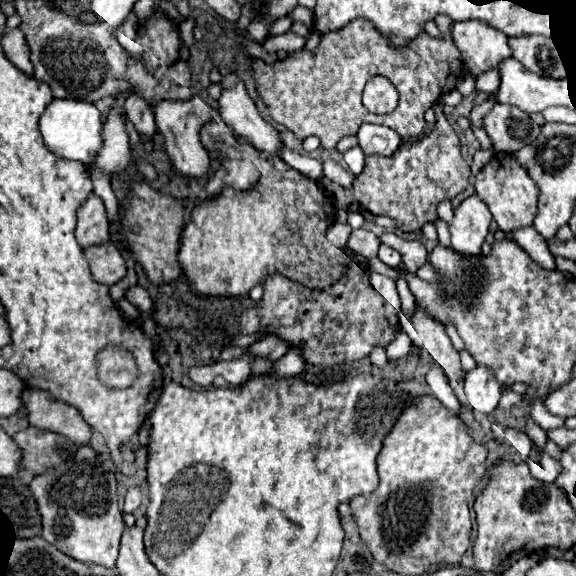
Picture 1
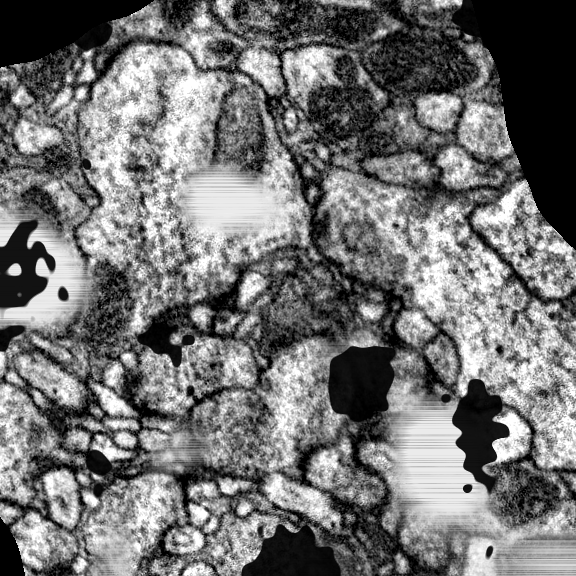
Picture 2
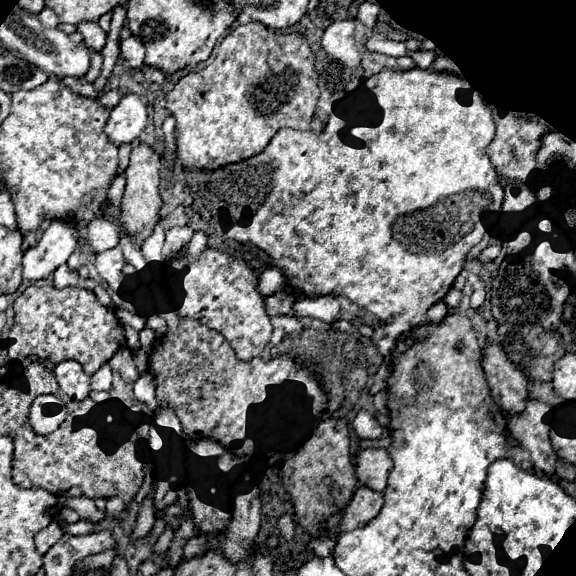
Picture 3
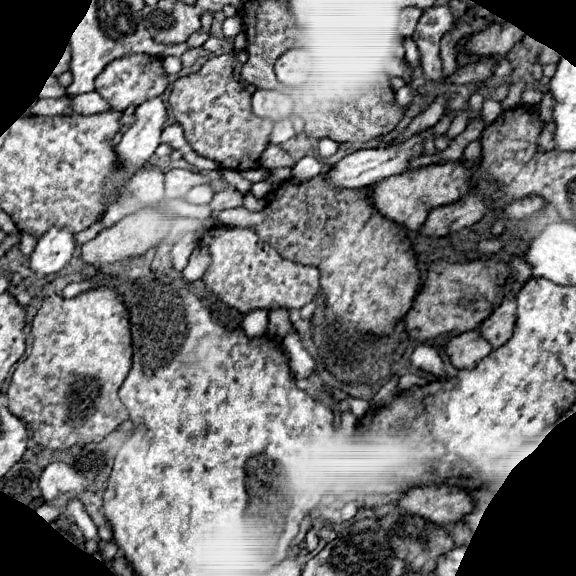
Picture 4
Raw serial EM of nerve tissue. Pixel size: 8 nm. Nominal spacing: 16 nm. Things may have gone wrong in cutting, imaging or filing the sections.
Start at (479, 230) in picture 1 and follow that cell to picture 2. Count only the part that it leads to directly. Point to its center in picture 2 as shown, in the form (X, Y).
(61, 491)

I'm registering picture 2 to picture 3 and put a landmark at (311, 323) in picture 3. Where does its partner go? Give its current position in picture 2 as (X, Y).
(257, 307)

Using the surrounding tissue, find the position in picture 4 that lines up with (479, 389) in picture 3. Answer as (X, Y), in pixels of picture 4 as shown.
(434, 477)

